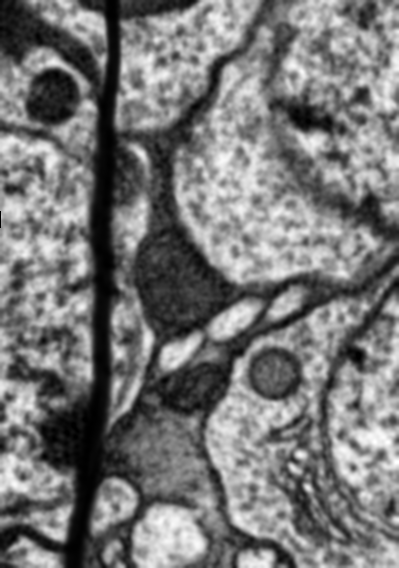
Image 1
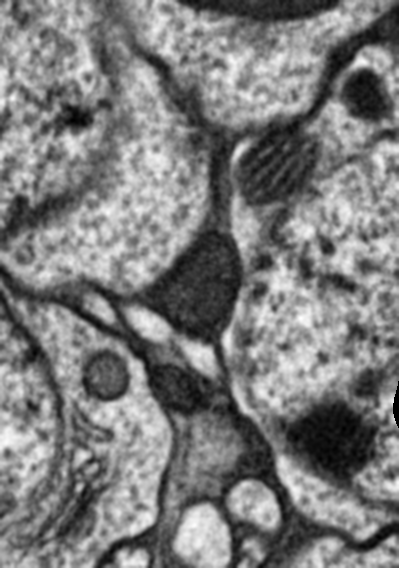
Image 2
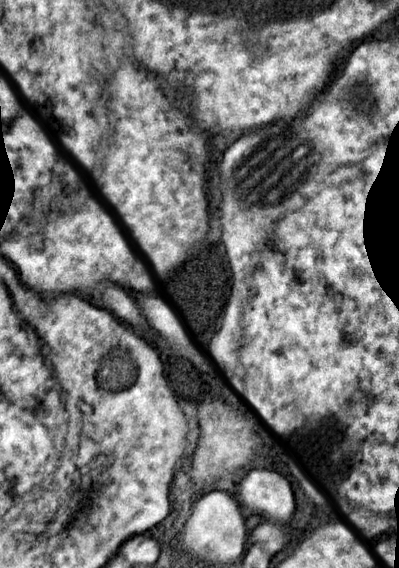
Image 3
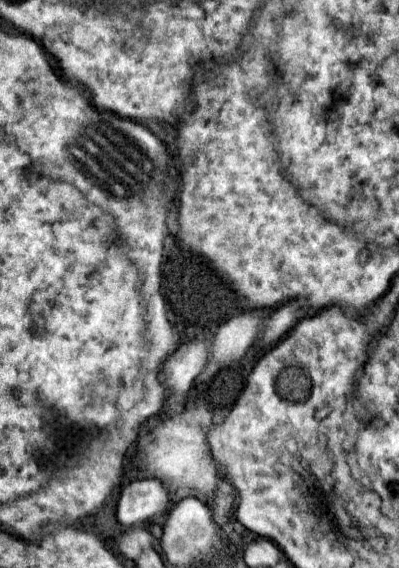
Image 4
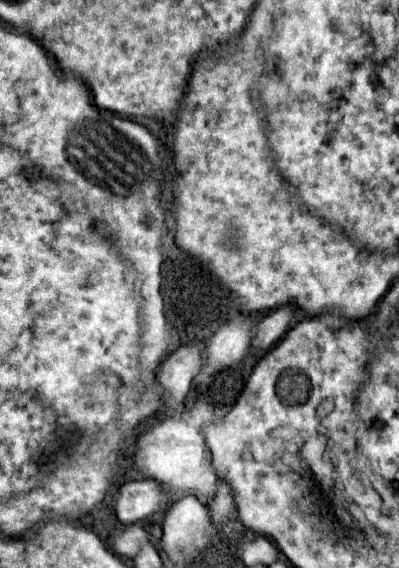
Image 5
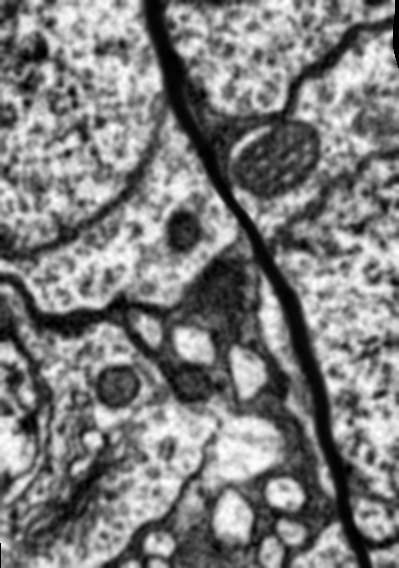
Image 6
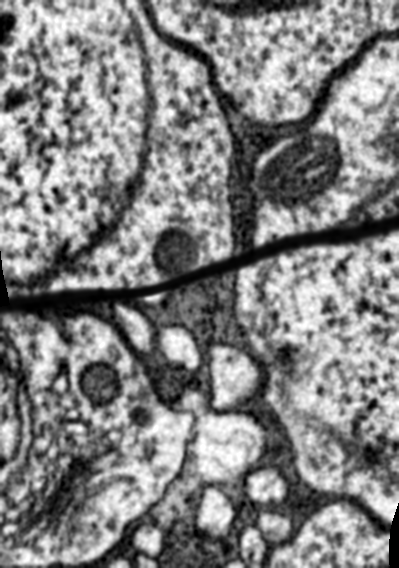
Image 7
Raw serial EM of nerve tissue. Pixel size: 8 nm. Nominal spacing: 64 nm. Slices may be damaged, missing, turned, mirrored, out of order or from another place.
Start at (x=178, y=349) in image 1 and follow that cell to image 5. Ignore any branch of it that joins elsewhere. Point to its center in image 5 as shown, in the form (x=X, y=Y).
(x=174, y=378)

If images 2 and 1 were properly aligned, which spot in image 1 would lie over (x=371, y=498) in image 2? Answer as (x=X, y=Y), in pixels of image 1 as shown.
(x=46, y=499)

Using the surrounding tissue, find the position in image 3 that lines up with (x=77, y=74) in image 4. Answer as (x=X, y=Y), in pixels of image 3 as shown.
(x=316, y=78)

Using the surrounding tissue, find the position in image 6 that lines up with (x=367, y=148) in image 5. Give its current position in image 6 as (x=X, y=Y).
(x=42, y=144)

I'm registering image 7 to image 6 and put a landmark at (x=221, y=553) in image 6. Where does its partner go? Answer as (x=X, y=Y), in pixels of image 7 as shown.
(x=202, y=552)

